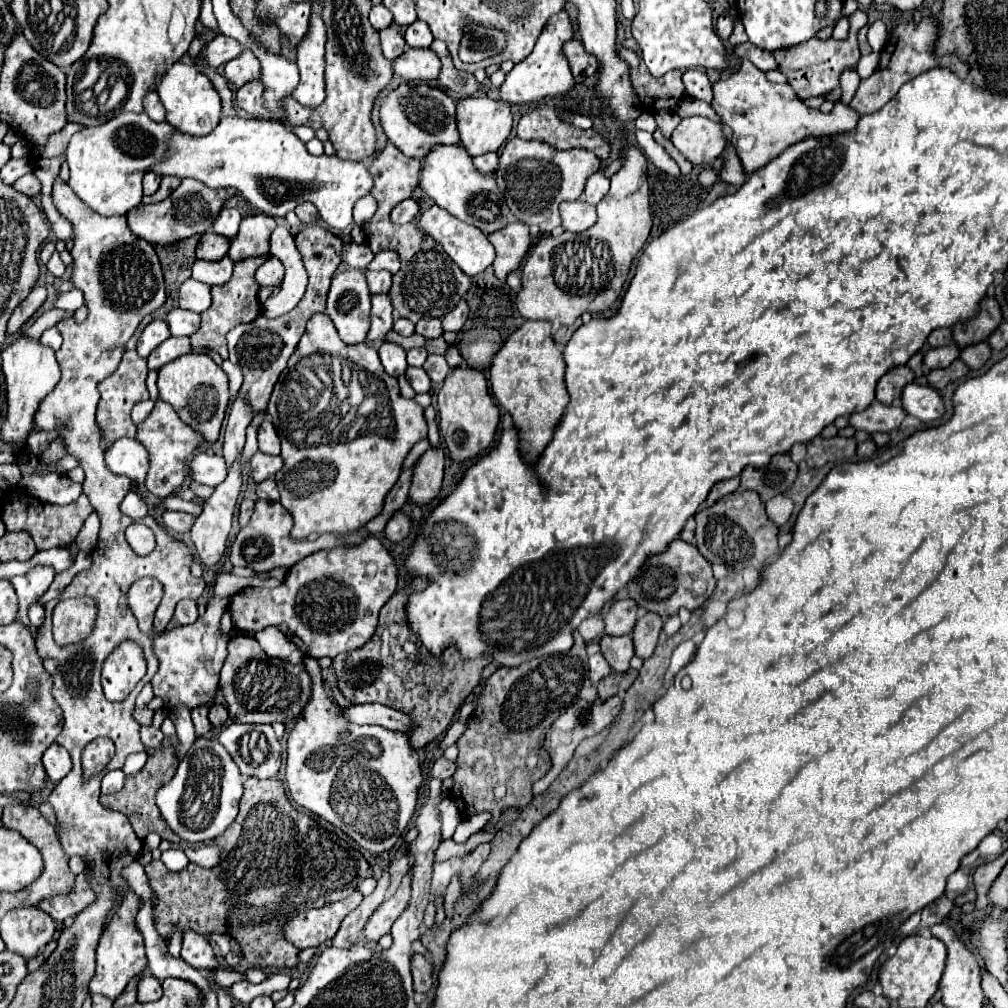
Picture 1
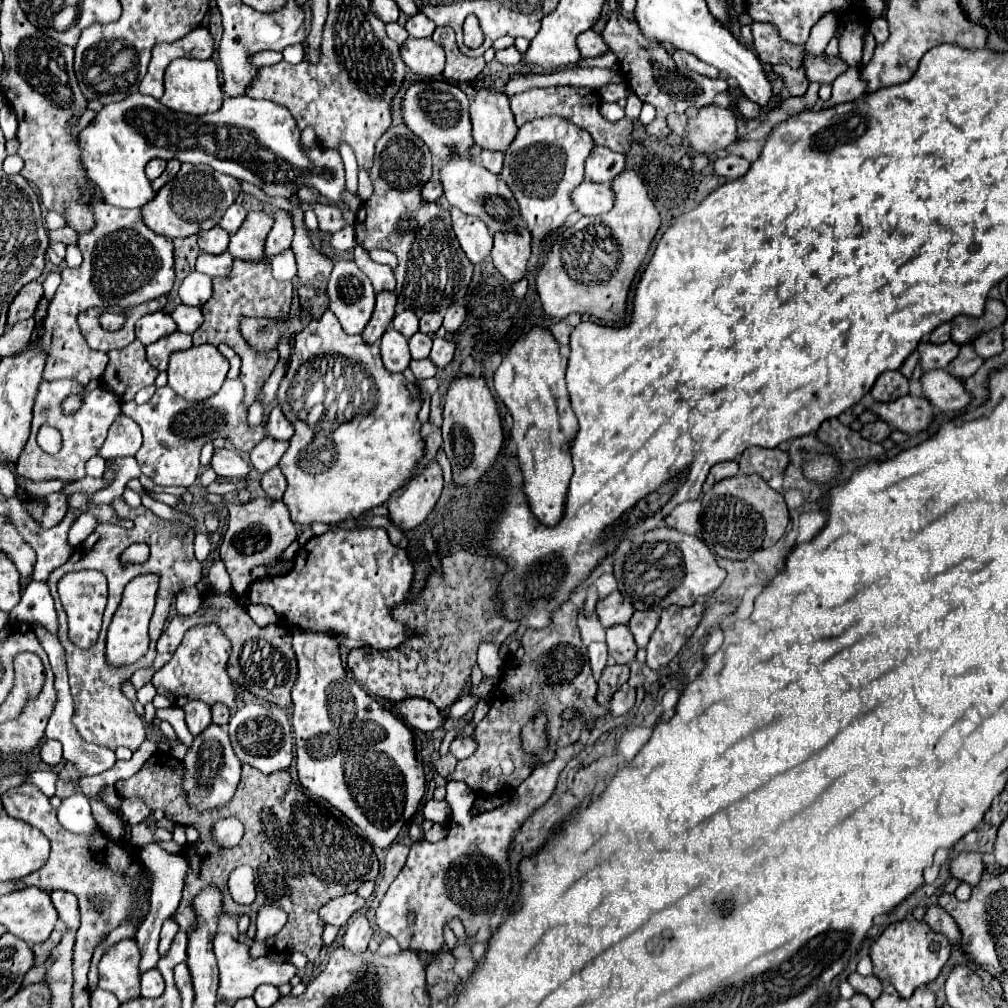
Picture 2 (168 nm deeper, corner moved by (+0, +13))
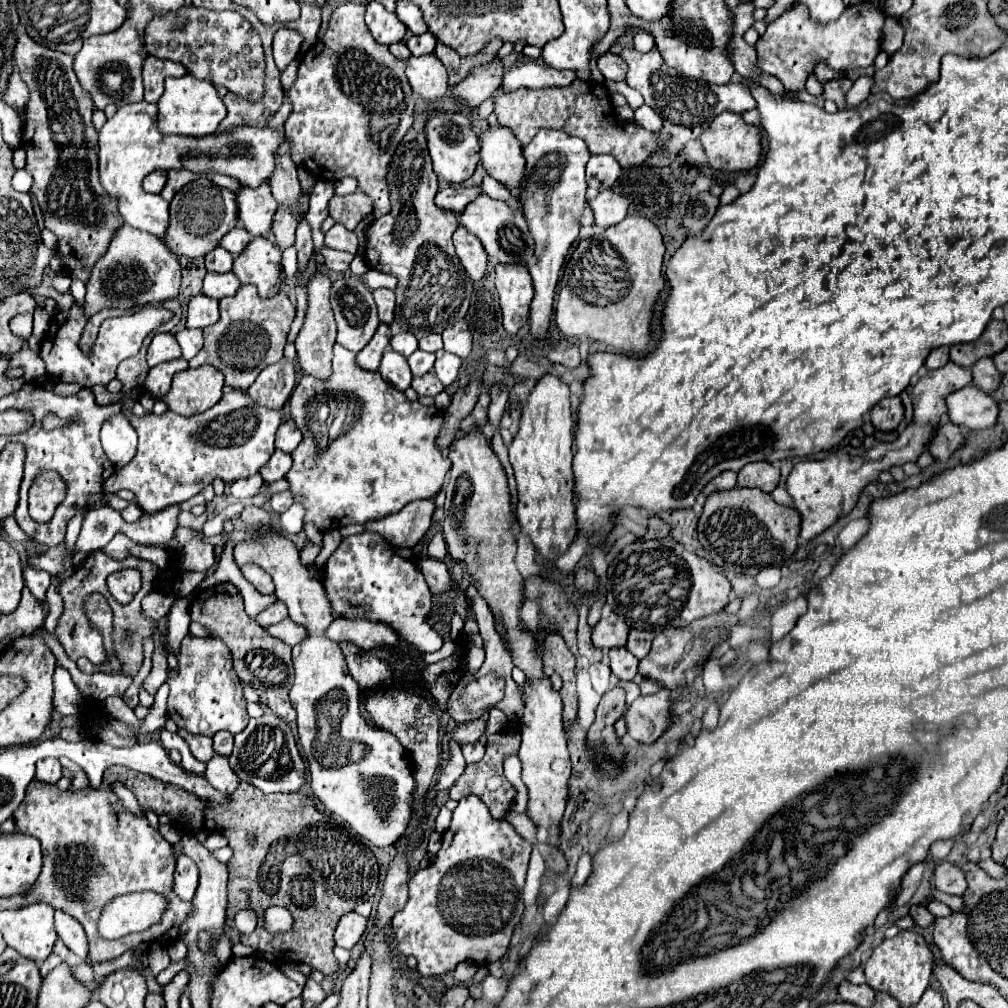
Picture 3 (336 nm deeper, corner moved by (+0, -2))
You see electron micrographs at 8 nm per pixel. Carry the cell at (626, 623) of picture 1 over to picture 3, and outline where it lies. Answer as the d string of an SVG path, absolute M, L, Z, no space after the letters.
M614 612L608 618L602 618L592 630L592 642L600 650L624 646L626 638L628 638L628 626Z

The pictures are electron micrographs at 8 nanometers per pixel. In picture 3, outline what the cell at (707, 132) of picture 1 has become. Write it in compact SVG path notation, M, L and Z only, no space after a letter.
M722 112L720 116L714 118L714 122L702 132L700 142L708 154L708 164L714 170L724 170L724 172L748 172L756 168L760 154L762 154L762 138L760 138L760 128L746 124L740 114L734 112Z

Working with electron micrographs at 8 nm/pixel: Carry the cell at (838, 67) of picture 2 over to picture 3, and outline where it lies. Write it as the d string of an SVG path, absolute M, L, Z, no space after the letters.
M840 78L840 80L832 80L824 84L824 98L834 100L838 110L846 108L846 92L852 88L852 80L848 78Z

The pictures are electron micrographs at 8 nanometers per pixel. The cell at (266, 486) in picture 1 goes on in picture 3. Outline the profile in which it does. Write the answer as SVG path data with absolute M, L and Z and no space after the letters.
M288 490L288 492L280 492L280 494L274 494L272 498L270 498L270 508L274 510L274 512L278 512L278 514L282 514L282 512L286 512L290 506L292 506L292 492Z

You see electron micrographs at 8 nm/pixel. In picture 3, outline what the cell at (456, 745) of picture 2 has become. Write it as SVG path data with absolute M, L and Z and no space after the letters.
M474 742L474 744L464 744L462 746L462 754L466 758L466 762L478 762L484 756L484 744L482 742Z

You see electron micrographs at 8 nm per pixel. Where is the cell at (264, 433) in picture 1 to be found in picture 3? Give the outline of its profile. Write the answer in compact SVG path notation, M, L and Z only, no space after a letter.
M284 420L276 434L276 448L282 452L294 452L302 442L302 432L296 428L294 420Z

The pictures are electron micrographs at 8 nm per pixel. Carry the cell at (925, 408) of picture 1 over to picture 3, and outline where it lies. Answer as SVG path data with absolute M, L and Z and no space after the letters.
M966 386L958 392L952 392L946 398L946 404L950 420L958 426L982 430L996 424L998 402L990 394L980 392L976 386Z

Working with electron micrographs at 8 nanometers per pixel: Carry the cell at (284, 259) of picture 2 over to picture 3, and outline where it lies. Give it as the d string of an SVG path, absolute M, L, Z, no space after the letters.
M294 246L284 250L284 254L282 254L282 270L284 270L286 280L292 280L296 276L298 268L296 268L296 248Z

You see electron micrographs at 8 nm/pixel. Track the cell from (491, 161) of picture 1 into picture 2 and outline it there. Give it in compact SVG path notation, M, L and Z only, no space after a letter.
M484 149L482 153L480 153L480 163L484 165L484 167L488 167L492 173L500 173L500 169L502 169L502 159L504 159L504 155L500 153L500 151L488 151L488 149Z

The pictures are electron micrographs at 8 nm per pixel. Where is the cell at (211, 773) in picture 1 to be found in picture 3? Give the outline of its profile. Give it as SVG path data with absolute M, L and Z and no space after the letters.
M214 756L208 764L206 764L206 772L204 778L220 792L224 794L232 794L238 786L238 776L234 774L234 770L228 764L226 756Z

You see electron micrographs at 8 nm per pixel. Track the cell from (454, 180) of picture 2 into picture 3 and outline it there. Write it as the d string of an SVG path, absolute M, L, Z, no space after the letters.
M480 194L460 214L460 224L468 232L472 232L474 236L480 238L480 242L486 248L488 256L492 256L496 262L522 264L526 268L530 268L536 262L536 258L534 258L534 240L532 240L528 222L524 220L524 214L516 204L502 202L502 200L492 200L490 196Z

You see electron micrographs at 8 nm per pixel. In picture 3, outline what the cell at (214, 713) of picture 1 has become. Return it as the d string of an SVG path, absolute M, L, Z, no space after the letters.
M218 732L214 734L214 752L220 754L220 756L230 756L232 754L232 748L234 748L234 738L232 734L228 732Z

